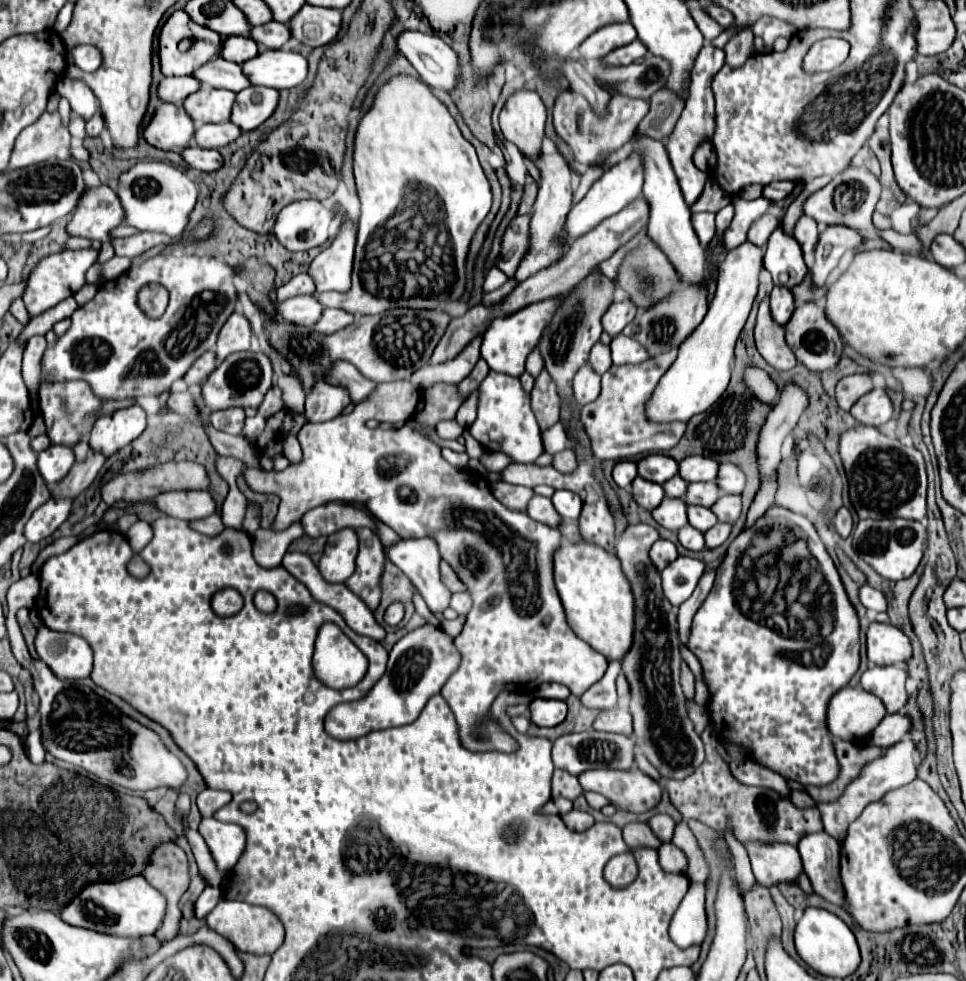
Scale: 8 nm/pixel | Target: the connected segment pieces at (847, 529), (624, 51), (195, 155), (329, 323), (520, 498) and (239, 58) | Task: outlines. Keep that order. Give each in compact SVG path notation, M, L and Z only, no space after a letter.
M840 508L834 516L834 528L840 534L840 538L848 538L852 532L852 516L848 512L848 508Z
M634 40L626 46L612 50L608 56L602 58L602 62L608 66L626 66L626 64L632 64L634 60L638 60L642 56L646 56L646 46L640 40Z
M192 146L192 148L186 148L182 152L184 160L200 170L200 172L216 172L220 166L222 166L222 154L218 150L206 150L206 148L198 148L198 146Z
M326 308L320 322L314 326L314 330L322 332L322 334L334 334L338 330L342 330L344 326L350 326L354 322L354 316L348 314L346 310L340 308Z
M496 482L492 484L492 494L508 508L512 510L524 510L528 500L534 496L534 492L526 486L514 486L506 482Z
M230 36L224 40L220 56L224 60L244 64L246 60L258 56L258 44L248 36Z

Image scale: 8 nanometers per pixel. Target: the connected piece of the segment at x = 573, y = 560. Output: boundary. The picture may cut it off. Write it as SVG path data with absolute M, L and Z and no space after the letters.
M562 542L554 552L554 584L570 628L608 660L620 660L632 644L634 598L618 558L590 542Z

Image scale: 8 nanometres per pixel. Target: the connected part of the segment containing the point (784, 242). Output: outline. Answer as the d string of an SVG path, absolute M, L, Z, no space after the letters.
M778 228L766 244L764 268L772 274L774 286L784 286L788 290L798 286L808 274L800 244L792 236L784 234L782 228Z

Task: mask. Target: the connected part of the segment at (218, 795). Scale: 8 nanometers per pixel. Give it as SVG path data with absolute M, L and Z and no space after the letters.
M206 788L198 794L198 810L200 814L206 818L206 816L214 816L216 810L220 810L222 806L226 806L230 802L230 792L226 790L212 790L212 788Z

